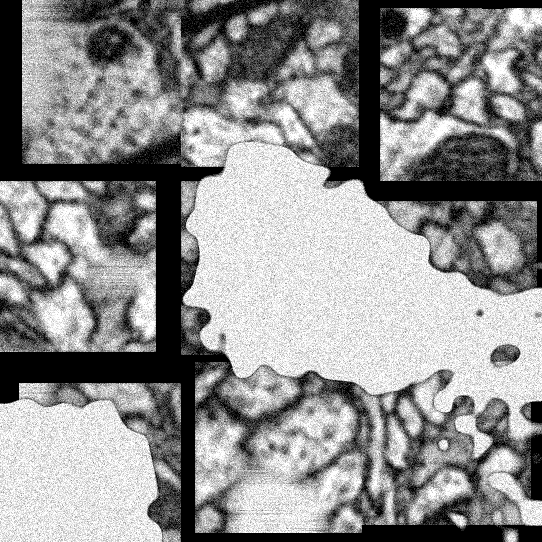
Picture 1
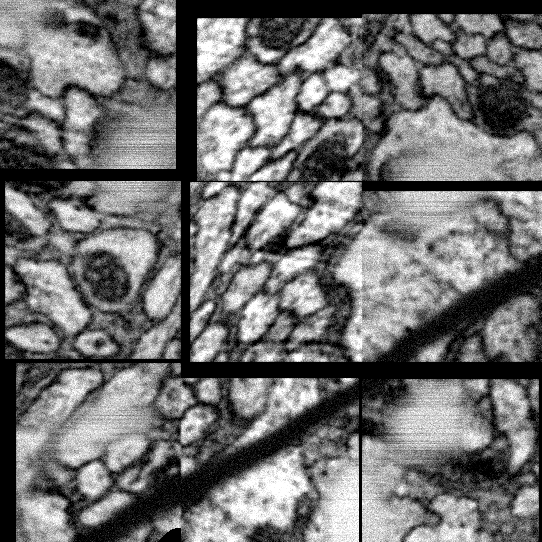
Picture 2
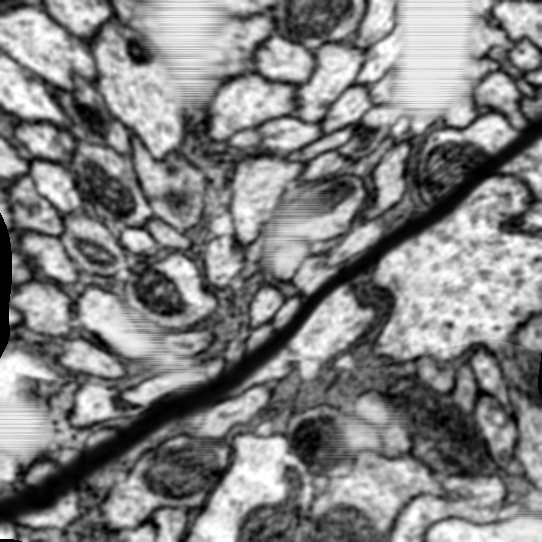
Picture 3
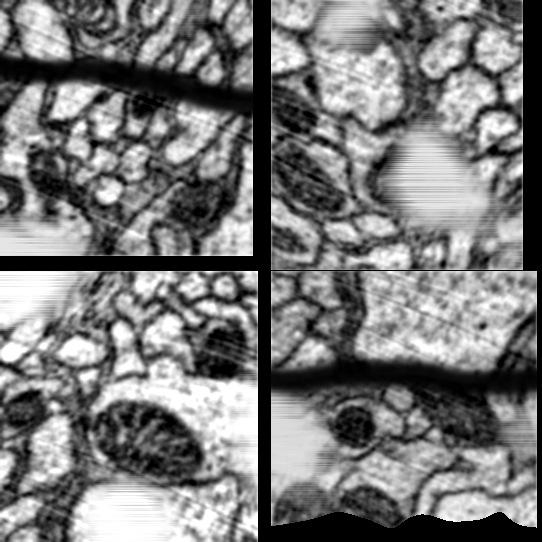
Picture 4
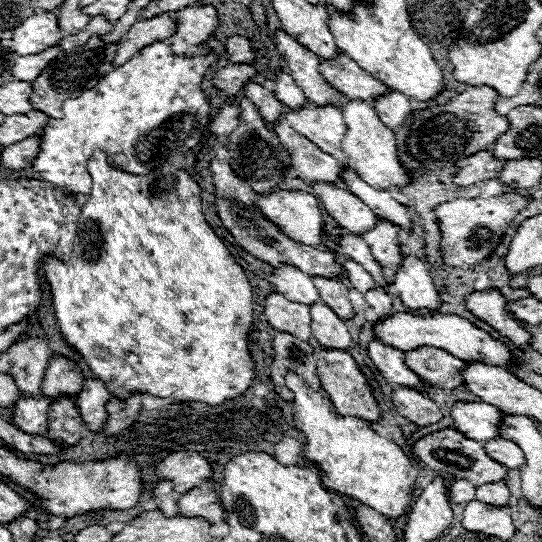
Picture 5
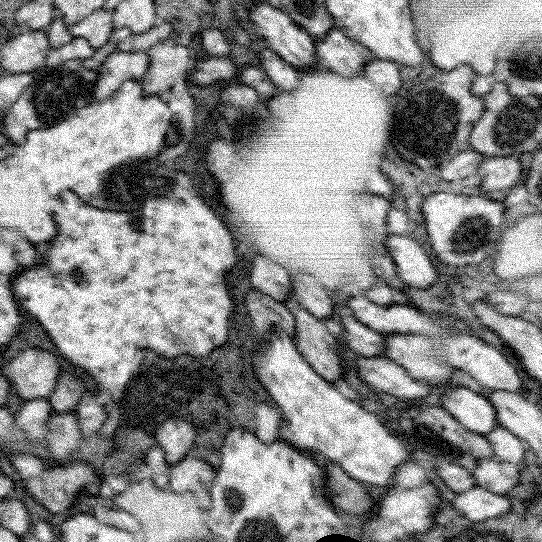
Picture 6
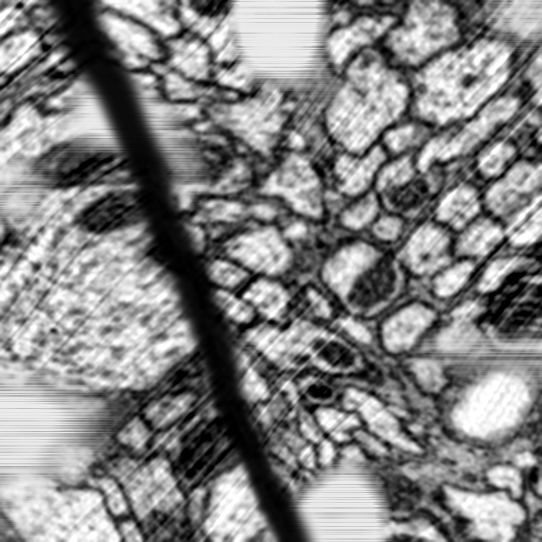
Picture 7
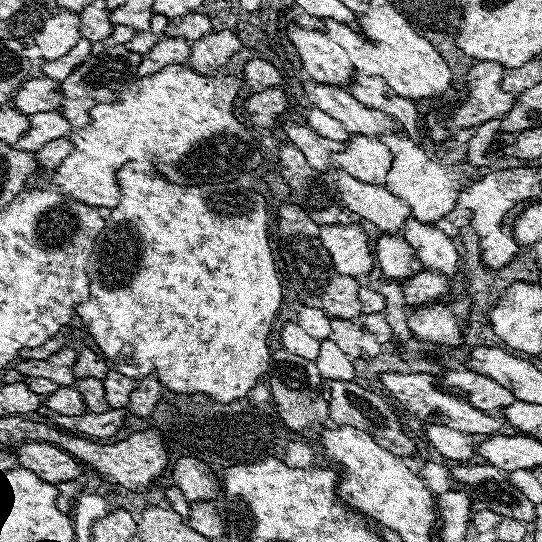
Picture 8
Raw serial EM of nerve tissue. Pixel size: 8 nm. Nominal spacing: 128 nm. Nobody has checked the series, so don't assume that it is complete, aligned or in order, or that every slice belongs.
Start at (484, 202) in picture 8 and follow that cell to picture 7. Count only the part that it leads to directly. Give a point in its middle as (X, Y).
(369, 284)

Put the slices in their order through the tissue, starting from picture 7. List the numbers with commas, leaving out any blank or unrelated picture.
7, 1, 3, 4, 2, 6, 5, 8

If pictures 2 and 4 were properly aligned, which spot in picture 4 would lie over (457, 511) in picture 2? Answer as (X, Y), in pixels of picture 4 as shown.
(479, 466)

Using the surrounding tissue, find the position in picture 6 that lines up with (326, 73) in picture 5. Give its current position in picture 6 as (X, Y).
(334, 64)

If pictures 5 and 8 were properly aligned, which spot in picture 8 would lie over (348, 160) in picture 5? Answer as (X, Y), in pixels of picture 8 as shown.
(383, 175)

